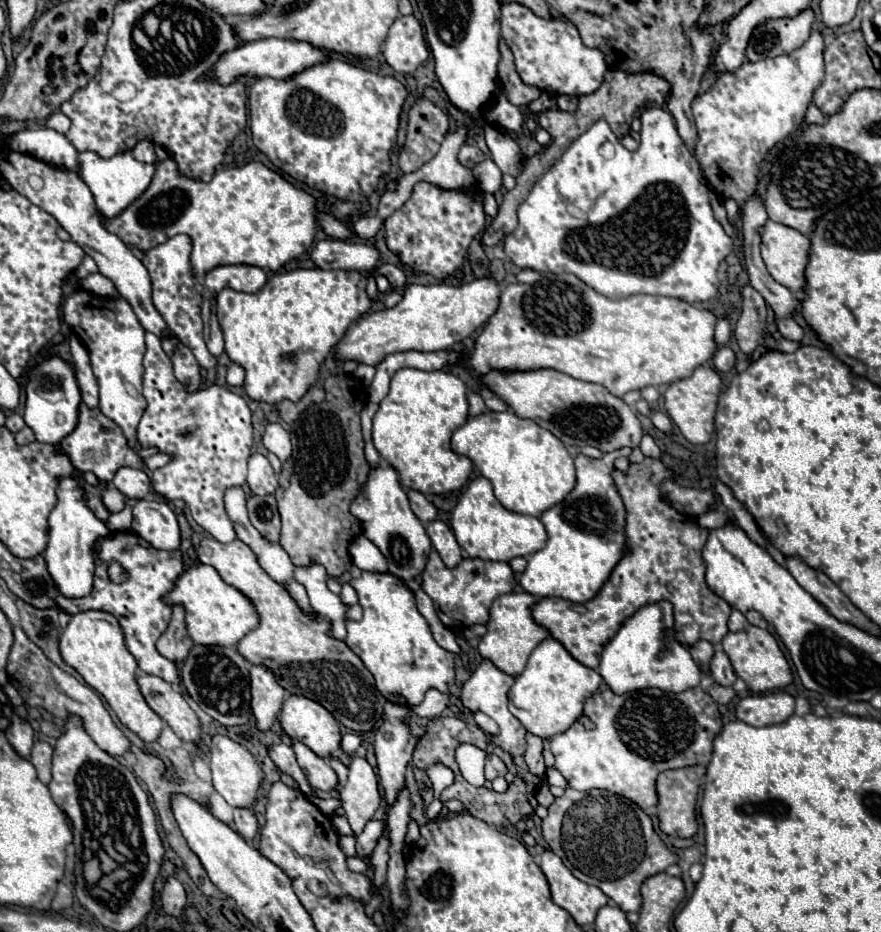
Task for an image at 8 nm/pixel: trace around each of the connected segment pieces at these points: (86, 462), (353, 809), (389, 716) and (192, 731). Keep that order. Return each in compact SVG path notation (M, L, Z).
M81 404L77 428L59 446L71 458L71 462L73 462L77 472L81 472L81 474L83 472L93 472L103 482L111 482L115 472L117 472L117 468L121 468L121 466L143 468L141 456L135 450L129 448L121 428L113 420L103 416L101 410L91 410L85 404Z
M355 757L349 764L349 778L345 786L339 790L341 806L355 834L363 830L363 826L373 818L377 808L381 806L379 782L364 758Z
M387 702L385 704L385 716L383 716L385 722L379 726L379 730L375 732L375 738L373 738L379 778L381 778L381 784L385 788L387 804L393 804L395 798L397 798L397 792L405 786L403 784L405 782L405 768L407 768L407 764L411 760L411 754L415 750L415 744L417 744L417 738L411 734L411 728L409 728L409 722L407 722L409 716L411 716L411 708Z
M139 674L137 682L147 704L171 726L171 730L183 742L197 742L201 738L201 722L195 710L171 684L149 674Z

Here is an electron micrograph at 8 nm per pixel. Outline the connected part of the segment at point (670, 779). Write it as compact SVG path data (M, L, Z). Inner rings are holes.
M689 766L681 770L665 770L657 778L657 794L659 794L659 826L665 834L677 838L691 838L697 832L697 794L699 784L705 774L705 766Z

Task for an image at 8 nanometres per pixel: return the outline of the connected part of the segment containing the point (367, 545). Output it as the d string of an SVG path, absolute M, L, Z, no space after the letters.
M357 536L351 542L349 554L351 554L353 564L359 570L367 570L367 572L387 572L387 560L385 560L385 556L365 536Z

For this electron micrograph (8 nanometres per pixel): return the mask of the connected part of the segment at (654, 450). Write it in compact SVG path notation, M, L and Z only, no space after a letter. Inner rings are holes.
M645 434L643 436L643 440L641 440L641 444L639 444L639 448L641 448L641 452L645 454L645 456L661 456L661 450L659 450L659 446L655 444L655 440L653 440L653 436L649 436L649 434Z

